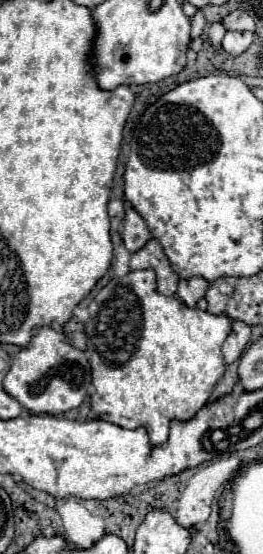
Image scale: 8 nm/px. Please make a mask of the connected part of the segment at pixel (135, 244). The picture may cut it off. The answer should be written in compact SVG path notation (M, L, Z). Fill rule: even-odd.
M133 207L127 209L127 213L125 213L121 237L123 237L123 243L125 243L125 247L127 247L129 253L139 251L151 239L147 223L139 217L139 213Z

